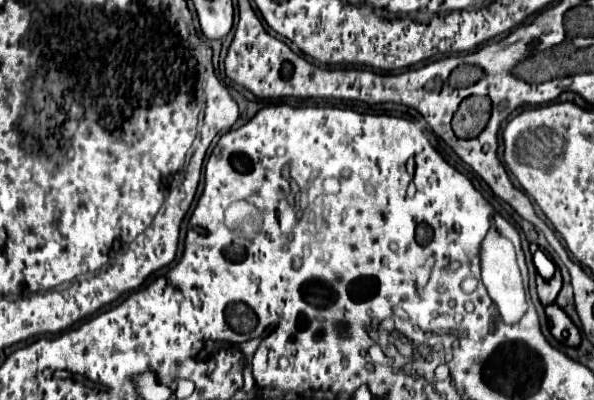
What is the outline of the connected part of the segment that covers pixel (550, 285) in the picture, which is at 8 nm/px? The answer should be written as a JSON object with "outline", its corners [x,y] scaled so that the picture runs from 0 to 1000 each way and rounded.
{"outline":[[[938,675],[928,700],[914,700],[907,688],[902,695],[904,733],[907,745],[911,745],[911,760],[928,760],[934,755],[941,725],[944,725],[944,680]]]}

